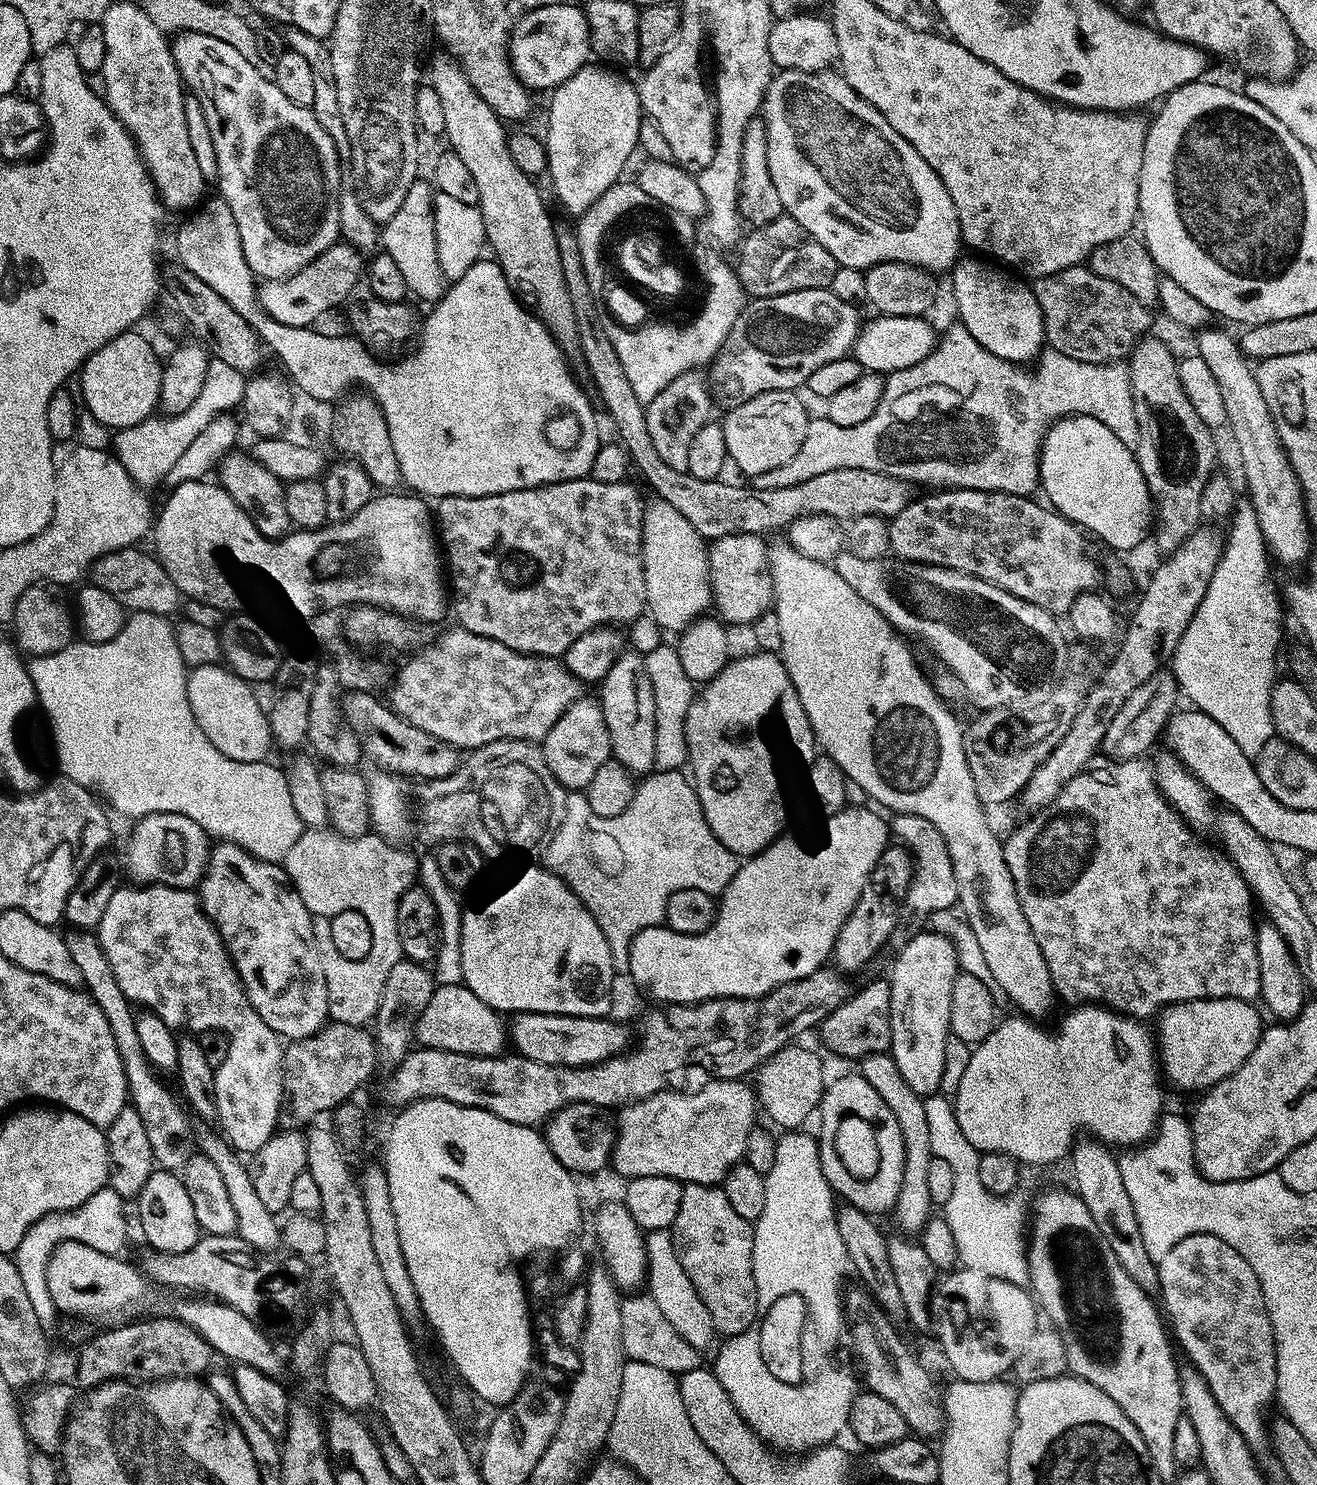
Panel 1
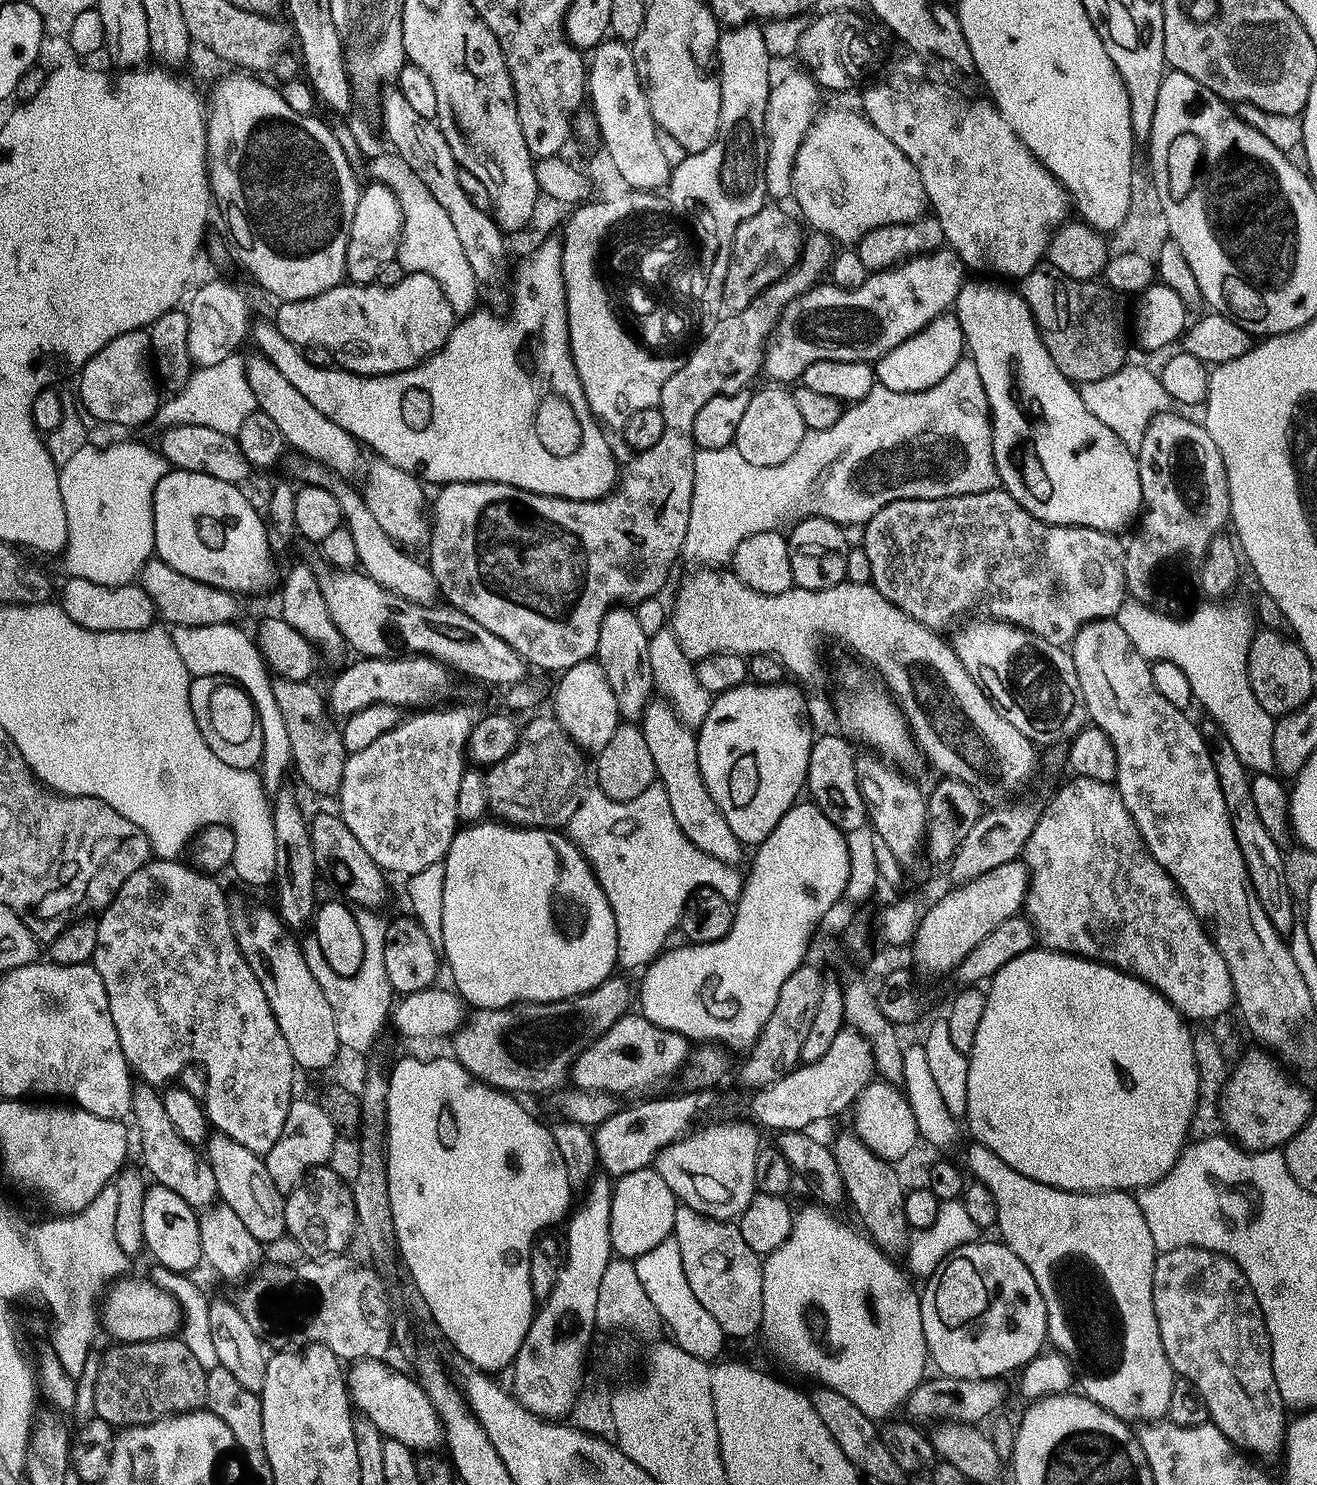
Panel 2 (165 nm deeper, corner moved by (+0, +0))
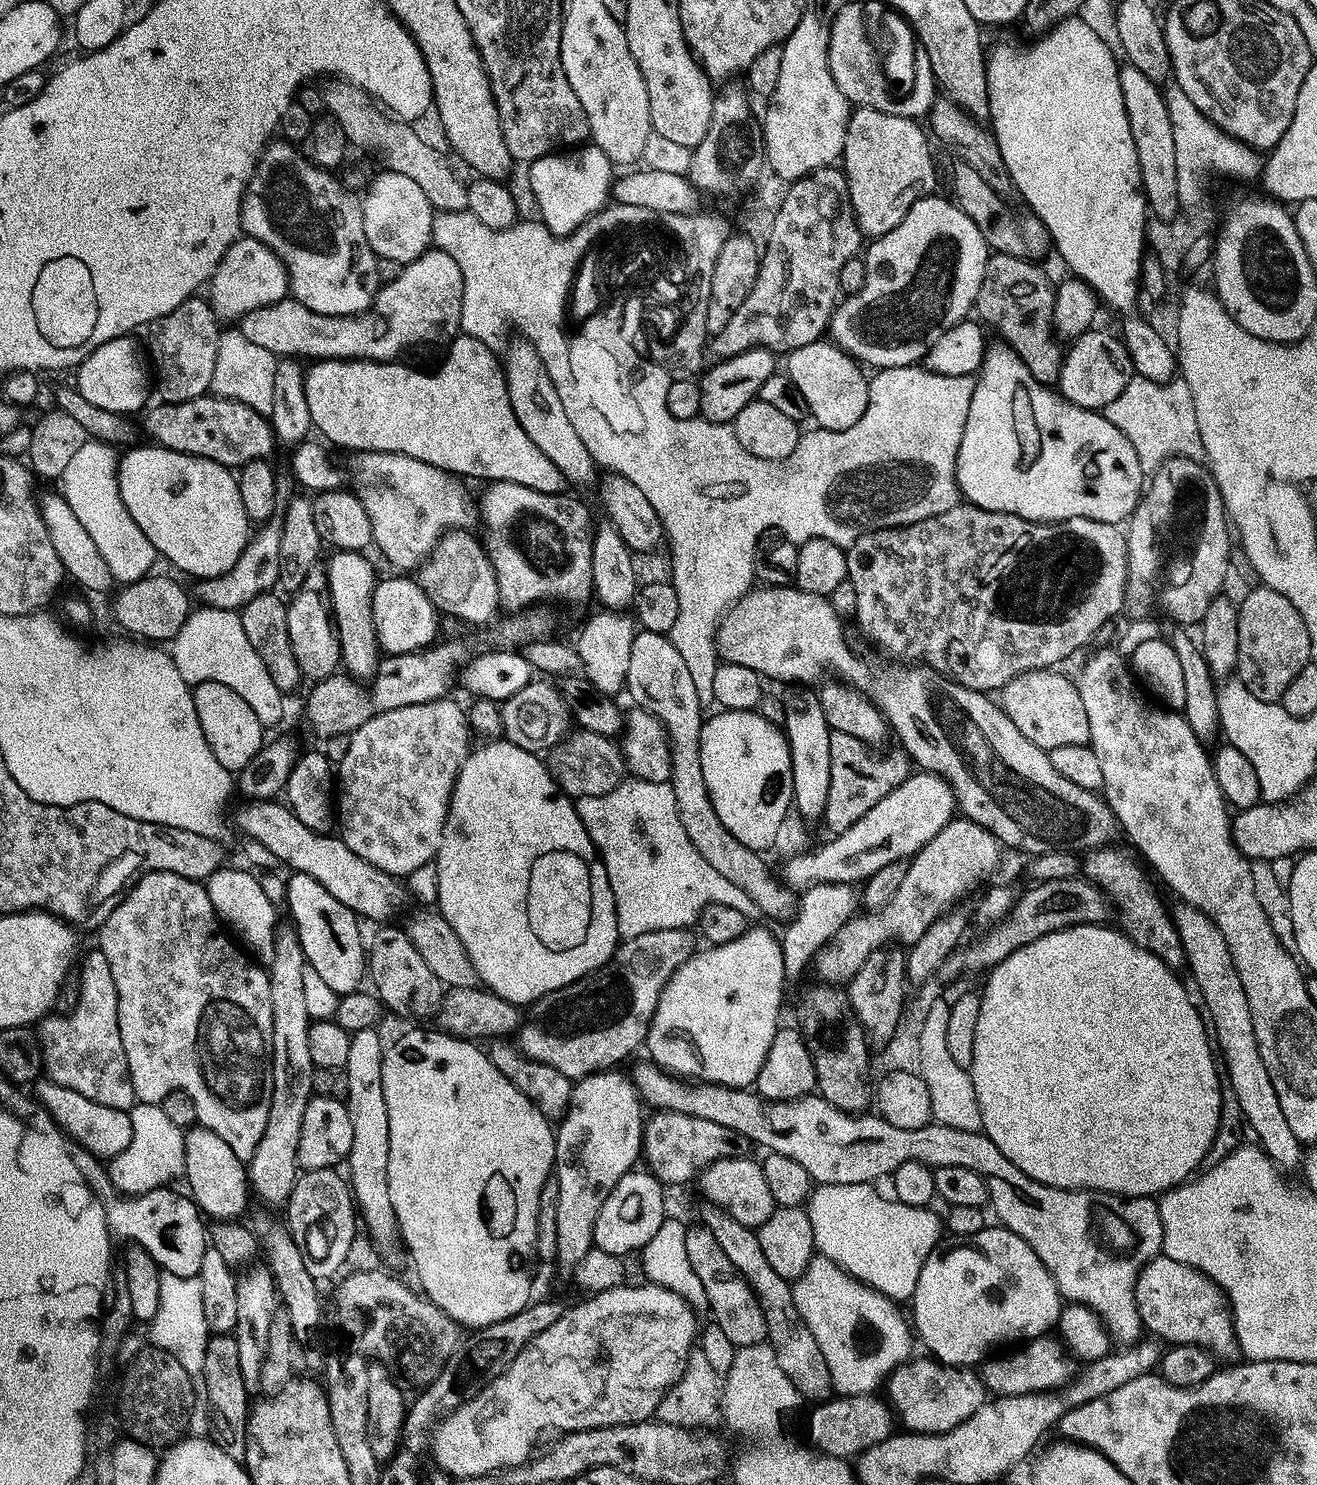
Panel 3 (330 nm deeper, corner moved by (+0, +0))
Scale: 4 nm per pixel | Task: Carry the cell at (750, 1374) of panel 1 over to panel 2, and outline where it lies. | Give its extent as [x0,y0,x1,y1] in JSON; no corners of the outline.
[763,1207,930,1422]

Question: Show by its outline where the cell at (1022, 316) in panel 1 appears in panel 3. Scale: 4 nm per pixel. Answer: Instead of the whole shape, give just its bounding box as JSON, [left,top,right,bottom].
[956,342,1146,525]

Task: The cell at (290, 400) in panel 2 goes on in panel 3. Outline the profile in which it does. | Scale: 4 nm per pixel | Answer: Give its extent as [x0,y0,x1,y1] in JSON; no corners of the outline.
[350,452,478,569]

